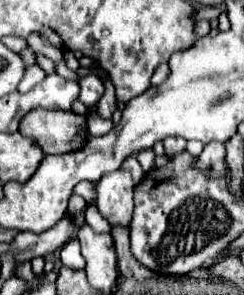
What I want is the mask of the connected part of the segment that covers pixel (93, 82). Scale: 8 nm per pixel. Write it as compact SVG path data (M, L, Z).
M90 73L90 75L80 79L80 101L86 107L96 107L100 97L102 97L102 93L104 93L104 85L96 75Z

